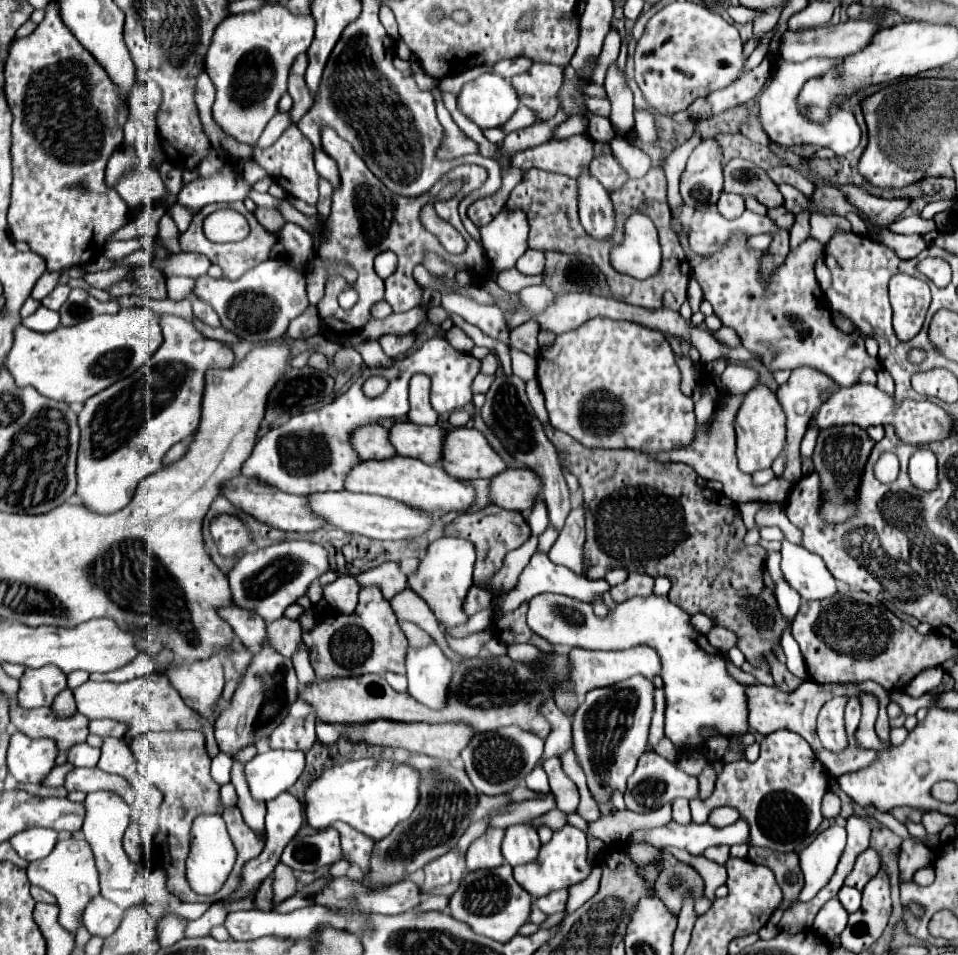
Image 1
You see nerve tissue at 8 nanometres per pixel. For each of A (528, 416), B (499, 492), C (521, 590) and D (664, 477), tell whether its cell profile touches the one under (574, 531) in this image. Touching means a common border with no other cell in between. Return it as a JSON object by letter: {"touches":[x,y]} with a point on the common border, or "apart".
{"A":{"touches":[566,517]},"B":"apart","C":{"touches":[563,565]},"D":{"touches":[585,536]}}

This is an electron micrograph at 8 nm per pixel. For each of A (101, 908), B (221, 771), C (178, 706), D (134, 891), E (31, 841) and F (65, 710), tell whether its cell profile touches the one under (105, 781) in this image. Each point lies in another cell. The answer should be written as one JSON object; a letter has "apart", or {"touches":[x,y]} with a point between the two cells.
{"A":"apart","B":"apart","C":"apart","D":{"touches":[112,792]},"E":"apart","F":"apart"}

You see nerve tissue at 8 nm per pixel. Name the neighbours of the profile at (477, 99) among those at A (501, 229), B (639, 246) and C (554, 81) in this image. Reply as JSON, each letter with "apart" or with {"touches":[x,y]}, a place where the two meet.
{"A":"apart","B":"apart","C":{"touches":[515,90]}}

